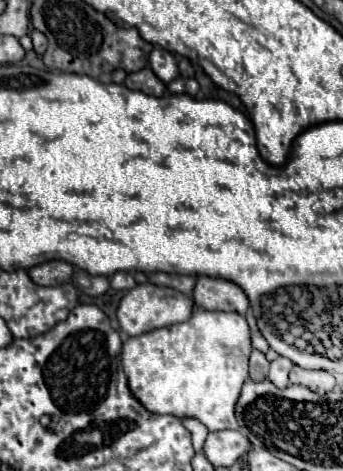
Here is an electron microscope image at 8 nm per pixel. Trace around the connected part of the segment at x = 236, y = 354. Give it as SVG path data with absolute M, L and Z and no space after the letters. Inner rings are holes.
M195 309L193 317L185 323L153 329L139 337L127 337L123 341L121 363L133 397L147 411L153 411L159 415L167 413L177 419L195 417L209 431L221 431L221 429L237 429L235 403L241 393L241 385L249 377L247 373L249 353L251 353L251 331L243 315Z

